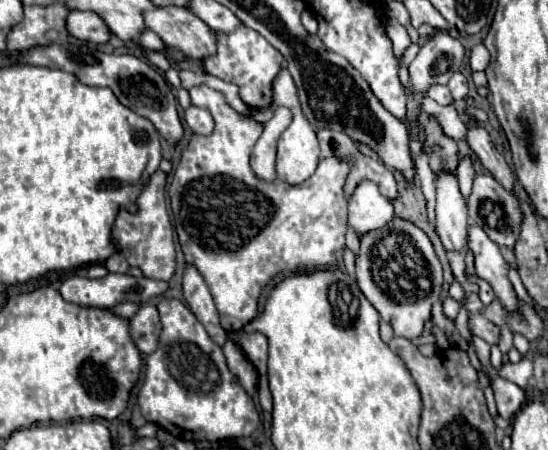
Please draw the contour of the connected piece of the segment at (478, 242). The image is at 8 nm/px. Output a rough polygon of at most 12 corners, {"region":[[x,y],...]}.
{"region":[[478,225],[468,227],[476,275],[508,313],[520,315],[508,263]]}

